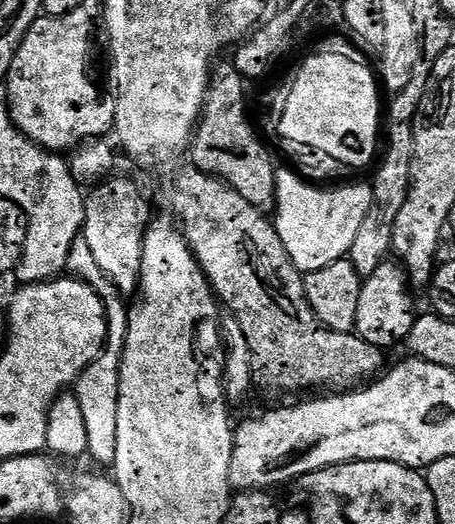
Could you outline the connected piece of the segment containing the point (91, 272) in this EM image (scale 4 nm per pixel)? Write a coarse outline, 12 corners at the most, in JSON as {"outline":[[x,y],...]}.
{"outline":[[83,236],[66,272],[107,312],[103,350],[73,386],[87,453],[114,466],[128,302],[97,267]]}

